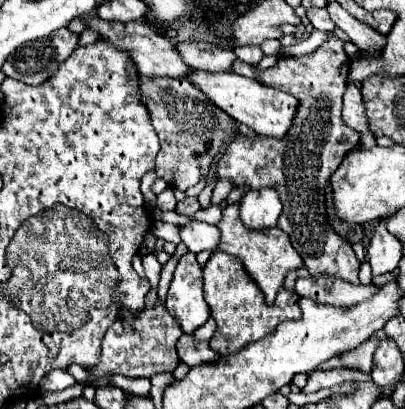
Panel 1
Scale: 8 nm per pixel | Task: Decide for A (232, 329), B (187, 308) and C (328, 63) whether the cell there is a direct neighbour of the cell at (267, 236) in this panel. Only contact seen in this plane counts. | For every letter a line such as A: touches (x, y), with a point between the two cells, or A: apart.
A: touches (251, 277)
B: apart
C: touches (292, 243)

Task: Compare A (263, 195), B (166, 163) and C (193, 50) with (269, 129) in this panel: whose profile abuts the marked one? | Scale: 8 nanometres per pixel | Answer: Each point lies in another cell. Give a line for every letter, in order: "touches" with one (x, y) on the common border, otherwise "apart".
A: apart
B: touches (210, 99)
C: touches (210, 70)

